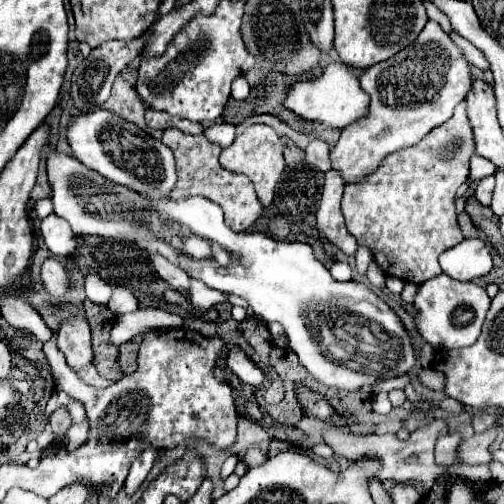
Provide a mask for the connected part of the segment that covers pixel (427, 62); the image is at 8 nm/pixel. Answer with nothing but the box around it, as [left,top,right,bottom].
[331,21,471,183]

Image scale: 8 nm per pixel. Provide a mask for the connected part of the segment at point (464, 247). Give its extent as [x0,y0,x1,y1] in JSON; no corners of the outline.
[439,239,491,281]

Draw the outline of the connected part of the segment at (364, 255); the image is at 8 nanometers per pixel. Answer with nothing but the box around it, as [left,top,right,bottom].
[355,245,373,275]

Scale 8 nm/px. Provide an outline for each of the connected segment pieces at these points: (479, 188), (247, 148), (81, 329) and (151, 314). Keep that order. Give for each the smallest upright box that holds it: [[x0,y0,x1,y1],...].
[[475,175,495,205],[219,125,285,205],[57,315,93,369],[109,309,185,345]]

